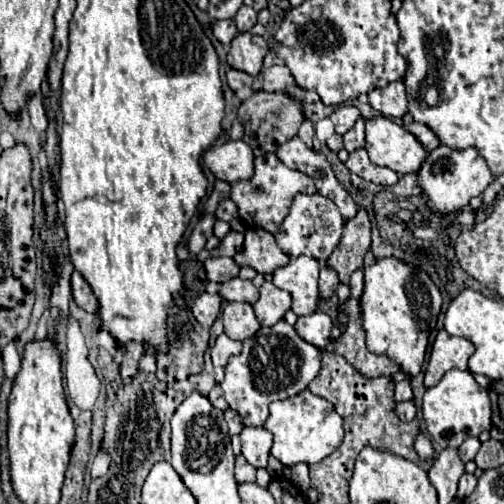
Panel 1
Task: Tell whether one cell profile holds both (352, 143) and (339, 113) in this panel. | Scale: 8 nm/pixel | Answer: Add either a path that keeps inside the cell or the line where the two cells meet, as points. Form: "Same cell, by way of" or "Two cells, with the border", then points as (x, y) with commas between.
Two cells, with the border (343, 136), (344, 134), (346, 134), (346, 132), (348, 132), (348, 130), (351, 130), (356, 125), (356, 122), (361, 117)

